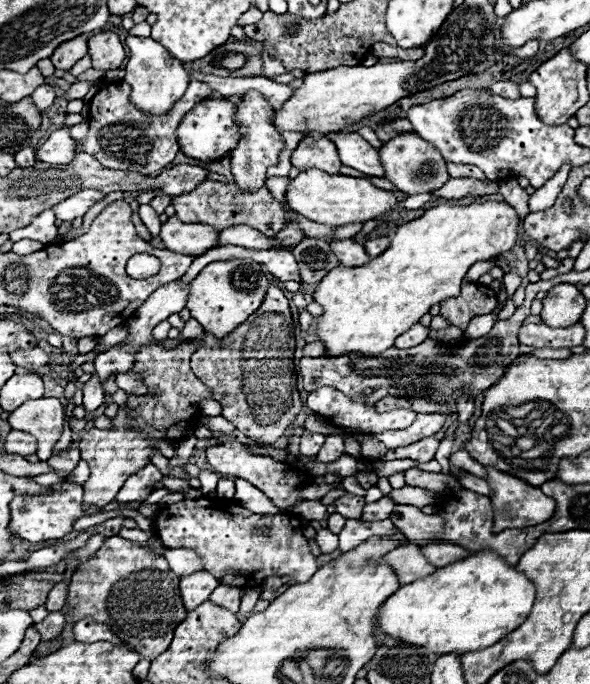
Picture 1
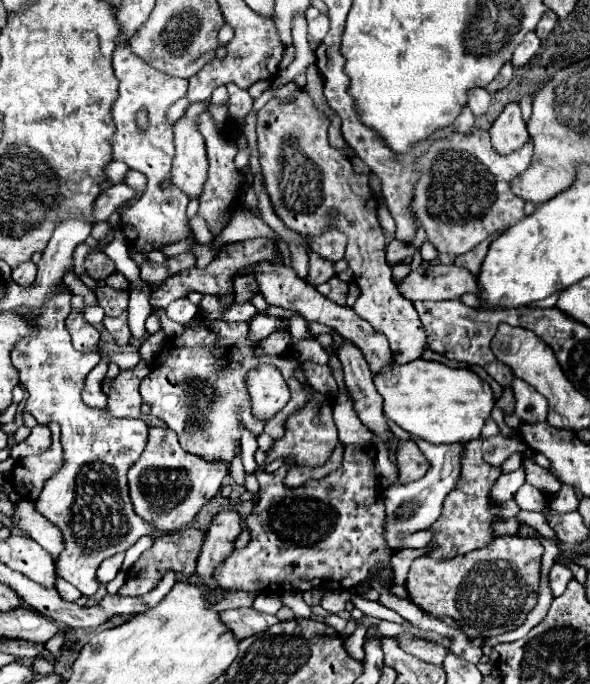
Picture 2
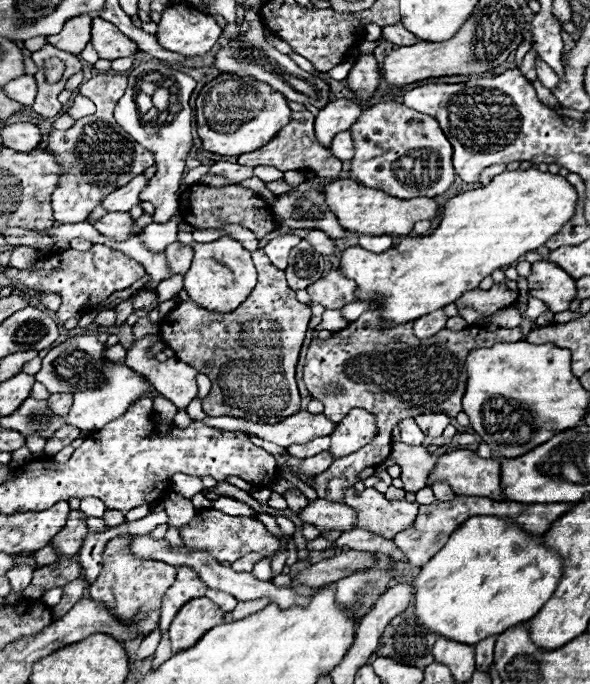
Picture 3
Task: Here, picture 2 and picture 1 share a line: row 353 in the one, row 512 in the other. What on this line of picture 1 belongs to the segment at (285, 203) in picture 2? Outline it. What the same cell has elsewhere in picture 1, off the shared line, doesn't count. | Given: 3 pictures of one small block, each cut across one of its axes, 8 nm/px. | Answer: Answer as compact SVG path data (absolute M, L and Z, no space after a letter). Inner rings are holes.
M396 504L390 520L400 526L408 540L418 542L420 546L432 544L434 534L438 534L444 526L442 518L438 518L436 514L424 514L420 508L408 504Z

